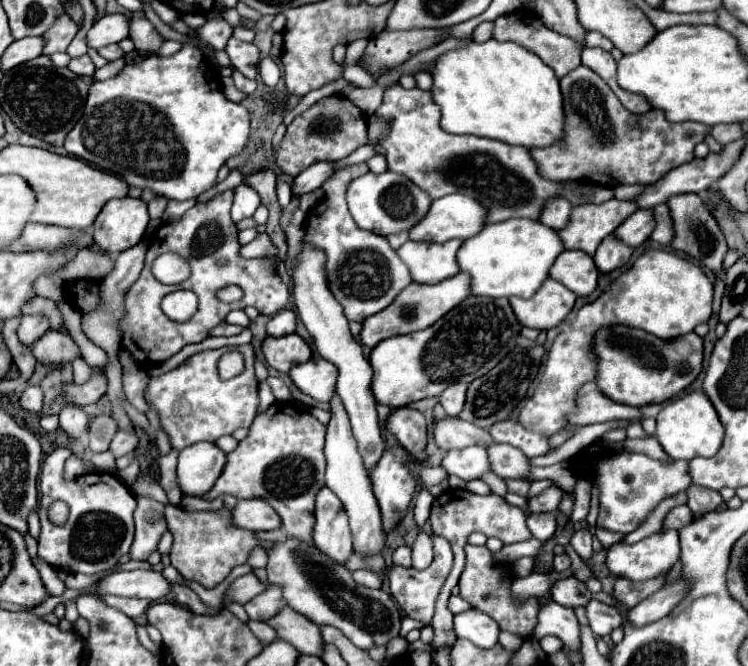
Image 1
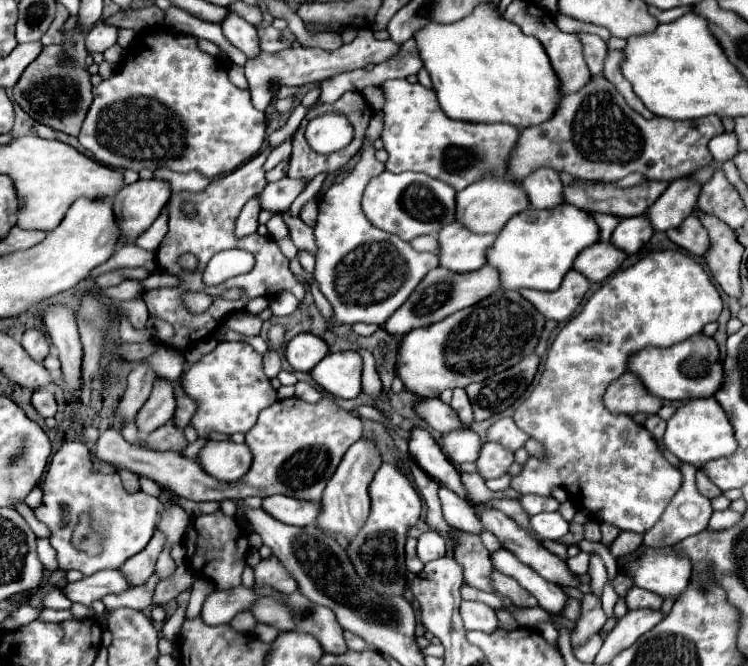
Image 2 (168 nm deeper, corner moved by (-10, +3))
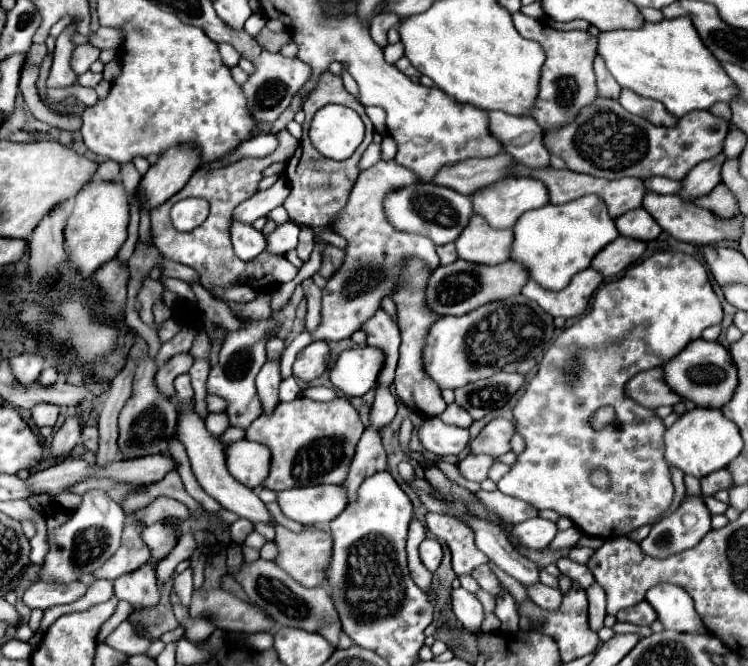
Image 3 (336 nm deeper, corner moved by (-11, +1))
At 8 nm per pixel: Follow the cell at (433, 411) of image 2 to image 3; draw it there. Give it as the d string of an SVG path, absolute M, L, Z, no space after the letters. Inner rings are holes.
M410 259L406 263L406 267L402 269L400 275L400 283L392 293L392 299L396 303L396 315L398 315L398 327L400 327L400 335L402 335L402 345L400 345L400 361L396 367L396 379L394 379L394 387L398 397L410 407L416 409L420 413L424 413L426 417L436 417L446 409L446 401L440 395L440 387L428 377L428 373L424 371L422 365L422 349L428 337L430 327L434 325L436 319L440 319L440 315L436 315L434 311L430 311L426 307L426 287L428 287L428 279L430 279L430 267L426 265L426 261L422 259Z

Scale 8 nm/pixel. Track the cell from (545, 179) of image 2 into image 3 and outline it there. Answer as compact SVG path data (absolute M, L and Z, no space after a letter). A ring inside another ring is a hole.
M488 111L490 133L500 141L502 149L528 167L548 167L550 153L544 147L540 125L528 115L510 115Z

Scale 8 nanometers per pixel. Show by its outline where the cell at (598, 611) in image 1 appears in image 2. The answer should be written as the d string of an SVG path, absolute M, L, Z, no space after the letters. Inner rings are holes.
M587 593L581 601L581 619L575 623L575 633L571 635L571 645L573 647L581 645L591 635L599 633L601 627L605 625L605 621L607 621L607 615L601 609L601 599Z

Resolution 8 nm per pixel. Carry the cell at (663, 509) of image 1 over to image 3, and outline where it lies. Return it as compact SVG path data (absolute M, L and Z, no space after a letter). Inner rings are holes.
M720 469L716 473L710 473L708 477L702 479L702 495L714 495L720 489L730 489L732 487L732 475L728 469Z

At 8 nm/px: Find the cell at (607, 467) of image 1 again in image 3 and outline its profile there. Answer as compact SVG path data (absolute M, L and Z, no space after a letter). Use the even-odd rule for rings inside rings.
M660 251L646 261L632 265L620 279L606 281L594 295L592 307L574 325L566 327L562 335L552 343L538 365L538 373L528 383L524 395L514 407L516 431L524 437L526 449L518 455L510 471L496 483L498 491L510 497L518 497L536 509L552 509L560 517L566 517L582 533L590 537L612 539L614 533L632 533L642 525L652 525L660 513L664 513L674 495L668 463L664 461L664 423L652 411L624 393L624 385L636 373L654 369L674 359L690 341L698 339L710 325L722 323L722 305L714 293L704 265L694 257L680 251ZM600 347L614 349L618 359L626 359L630 365L600 365ZM612 405L616 419L606 431L590 431L590 415L602 407ZM592 469L606 469L610 475L610 487L598 489L590 483Z

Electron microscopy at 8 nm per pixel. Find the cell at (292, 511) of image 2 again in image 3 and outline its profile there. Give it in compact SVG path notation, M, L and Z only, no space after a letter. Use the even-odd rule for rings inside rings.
M344 485L294 487L278 493L278 505L286 517L302 525L324 527L346 509L348 497Z

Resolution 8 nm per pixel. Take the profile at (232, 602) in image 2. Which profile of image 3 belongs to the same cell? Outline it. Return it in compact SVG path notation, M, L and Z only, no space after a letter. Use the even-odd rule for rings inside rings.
M171 593L170 600L172 603L172 607L174 610L174 614L179 624L184 627L184 639L188 639L188 641L192 641L192 643L202 643L202 641L206 641L210 635L212 635L212 631L216 629L212 622L208 617L200 616L197 618L191 618L188 615L188 609L186 607L182 607L180 605L180 601L178 601L178 597Z

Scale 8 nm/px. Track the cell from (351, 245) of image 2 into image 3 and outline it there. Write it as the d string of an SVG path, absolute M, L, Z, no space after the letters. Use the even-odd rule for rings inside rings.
M378 161L374 167L360 173L346 209L340 213L338 221L332 225L338 229L338 233L348 241L346 247L346 259L342 269L338 269L322 289L322 323L314 333L300 333L284 351L280 367L282 377L292 375L292 363L298 351L302 351L312 341L340 341L350 337L354 331L360 329L368 317L380 307L380 301L384 297L390 297L394 287L400 281L400 271L404 269L404 259L408 257L420 257L426 259L430 269L438 267L438 255L436 245L418 233L404 233L392 227L392 223L386 219L384 213L384 199L394 189L402 189L408 185L416 185L418 177L392 161Z

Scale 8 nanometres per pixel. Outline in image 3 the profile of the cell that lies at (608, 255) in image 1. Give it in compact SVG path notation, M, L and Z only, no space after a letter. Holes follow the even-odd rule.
M642 207L620 215L616 219L616 225L620 229L620 235L640 239L640 241L652 241L662 233L662 227L656 225L654 217Z

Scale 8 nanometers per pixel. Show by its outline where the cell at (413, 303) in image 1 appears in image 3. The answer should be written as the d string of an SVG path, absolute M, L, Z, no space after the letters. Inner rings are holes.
M458 259L450 265L440 265L434 269L426 293L428 307L438 315L466 315L476 307L490 301L504 301L518 295L528 281L528 269L518 261L504 261L500 265L480 265L472 261Z

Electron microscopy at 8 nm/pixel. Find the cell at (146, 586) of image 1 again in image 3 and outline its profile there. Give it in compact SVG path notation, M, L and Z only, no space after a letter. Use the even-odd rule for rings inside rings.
M38 581L24 591L22 601L30 609L46 611L48 607L64 605L80 599L86 593L86 589L88 587L80 581L76 581L76 585L44 585L42 581Z

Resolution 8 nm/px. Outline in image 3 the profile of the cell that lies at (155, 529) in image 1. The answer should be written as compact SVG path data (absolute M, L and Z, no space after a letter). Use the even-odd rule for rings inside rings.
M152 565L140 567L136 573L128 573L114 581L114 597L128 601L136 609L150 609L160 601L160 589Z

